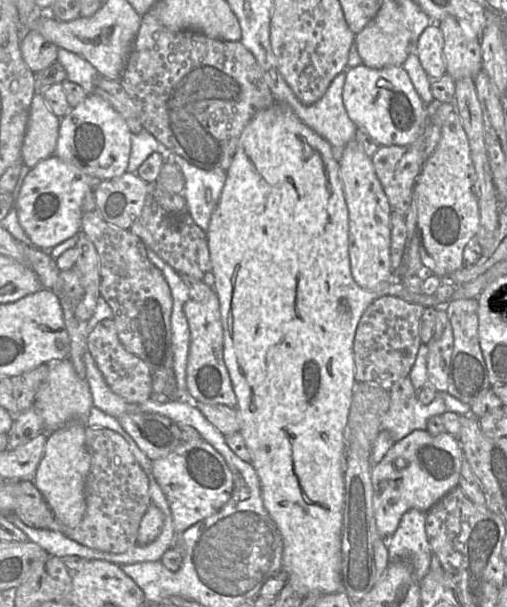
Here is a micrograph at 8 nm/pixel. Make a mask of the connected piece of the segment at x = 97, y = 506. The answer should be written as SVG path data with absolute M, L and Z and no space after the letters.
M86 427L85 436L91 466L85 482L84 517L76 527L68 527L54 516L49 528L91 549L121 554L136 544L140 522L151 503L149 479L119 433Z

